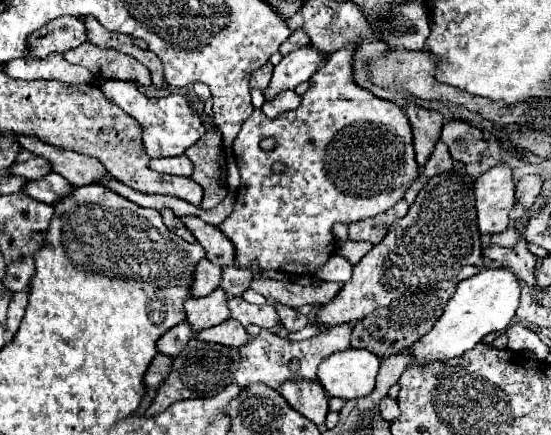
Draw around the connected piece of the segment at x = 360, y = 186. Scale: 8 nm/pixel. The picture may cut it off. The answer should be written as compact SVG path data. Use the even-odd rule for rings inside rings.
M348 45L330 55L322 67L310 77L310 87L302 95L296 111L288 111L278 119L268 119L260 109L242 125L232 153L240 169L240 187L234 201L234 211L218 225L218 229L232 241L236 265L248 269L256 265L260 271L278 269L294 275L314 275L324 265L334 247L334 223L352 223L376 213L388 211L400 201L408 185L418 179L418 163L412 149L412 127L406 113L392 101L374 97L370 91L352 81L354 47ZM274 137L274 151L262 151L260 139ZM272 163L284 163L288 169L282 175L272 173Z

